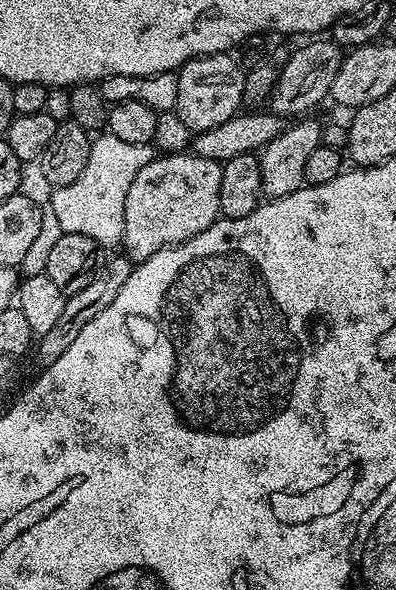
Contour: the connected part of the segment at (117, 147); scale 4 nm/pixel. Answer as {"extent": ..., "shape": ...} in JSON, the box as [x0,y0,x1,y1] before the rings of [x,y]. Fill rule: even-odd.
{"extent":[48,133,156,249],"shape":[[[109,133],[101,134],[91,142],[88,164],[81,172],[76,183],[60,188],[50,197],[48,209],[52,211],[55,221],[62,233],[82,234],[96,239],[98,245],[109,249],[119,244],[123,233],[124,199],[128,188],[139,174],[141,167],[154,160],[156,151],[149,144],[132,144],[121,142]]]}

